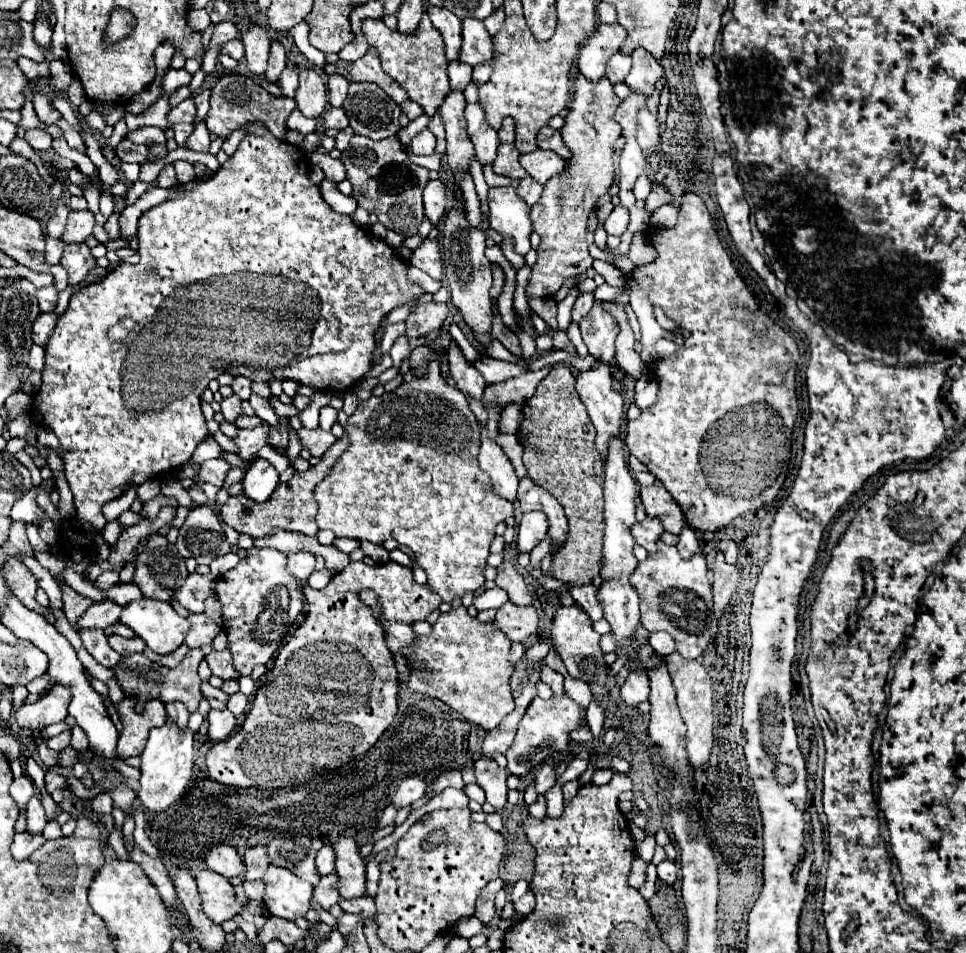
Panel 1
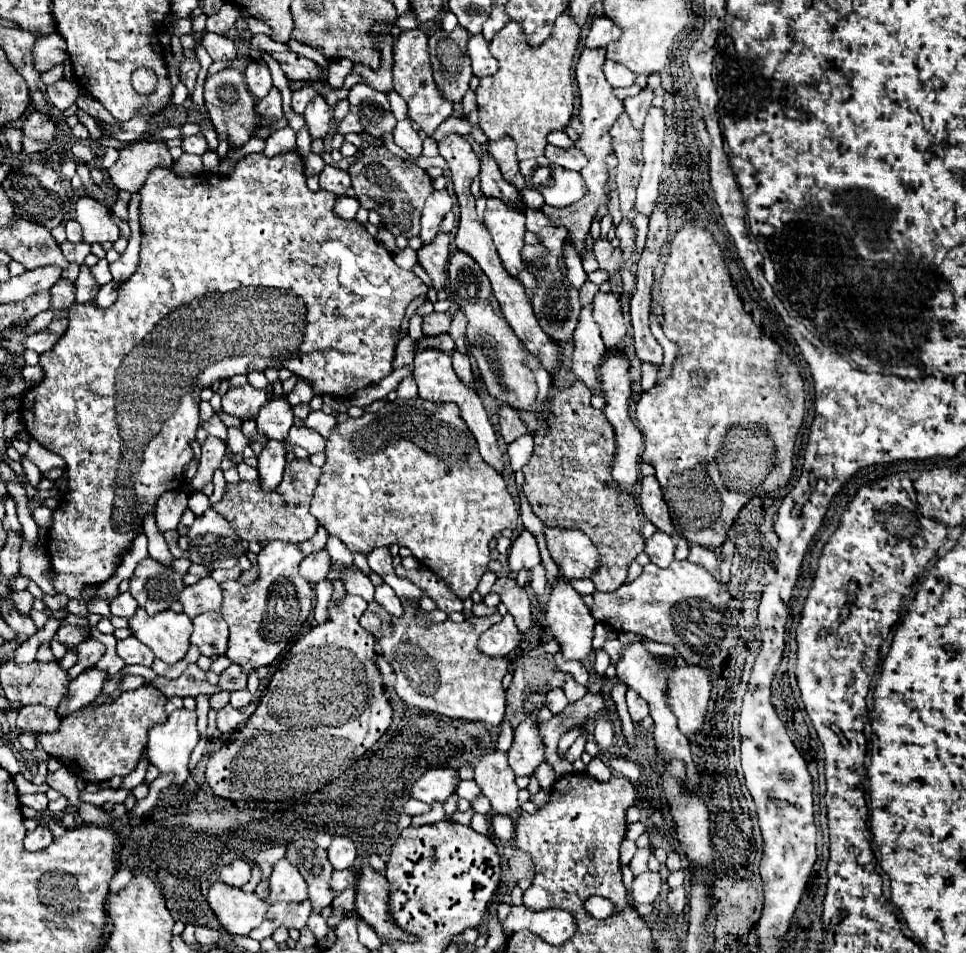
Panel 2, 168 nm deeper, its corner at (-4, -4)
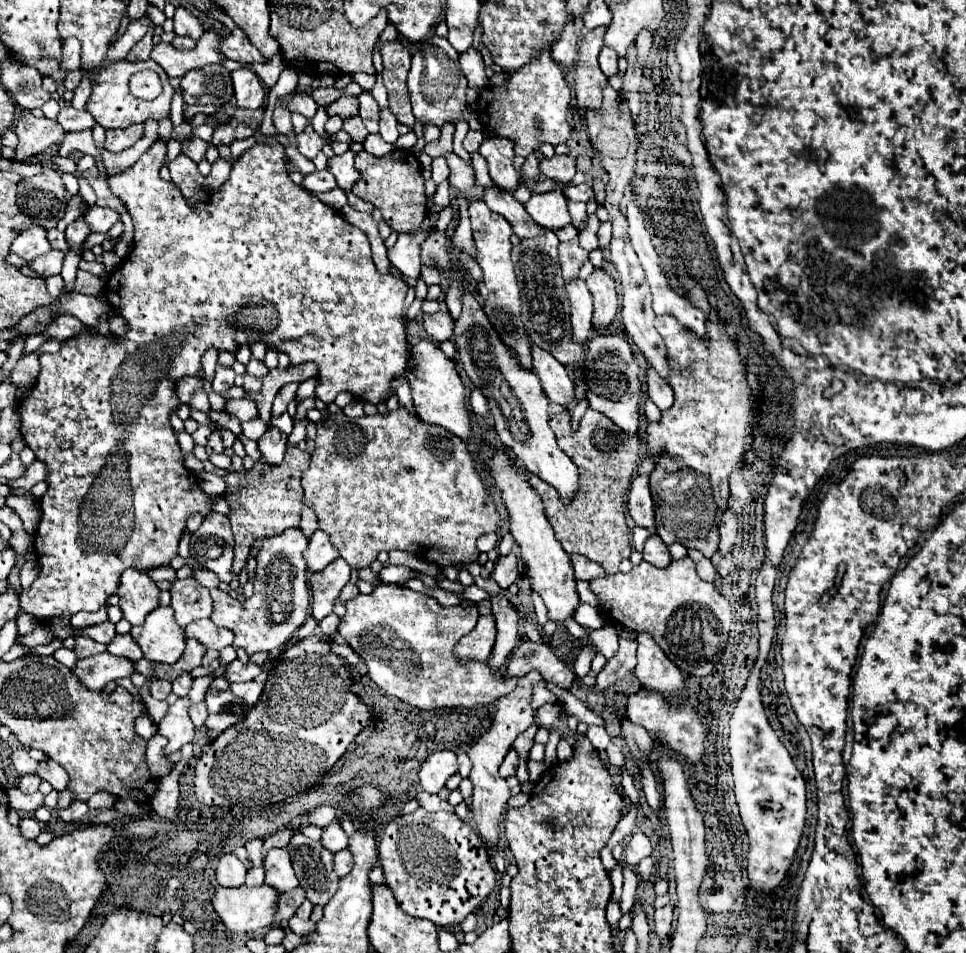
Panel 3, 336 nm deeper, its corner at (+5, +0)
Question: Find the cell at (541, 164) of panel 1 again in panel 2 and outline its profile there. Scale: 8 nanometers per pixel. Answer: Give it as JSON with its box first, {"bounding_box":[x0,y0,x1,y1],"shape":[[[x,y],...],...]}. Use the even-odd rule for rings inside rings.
{"bounding_box":[520,155,586,207],"shape":[[[544,155],[520,161],[520,173],[530,189],[542,193],[546,205],[568,207],[586,195],[586,185],[580,173],[552,165]]]}

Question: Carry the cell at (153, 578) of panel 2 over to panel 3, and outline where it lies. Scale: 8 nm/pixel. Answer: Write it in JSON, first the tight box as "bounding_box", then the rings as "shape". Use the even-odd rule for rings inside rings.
{"bounding_box":[117,569,161,625],"shape":[[[127,569],[121,575],[117,593],[121,597],[119,605],[123,609],[123,617],[131,625],[143,625],[145,617],[159,607],[161,589],[145,571]]]}

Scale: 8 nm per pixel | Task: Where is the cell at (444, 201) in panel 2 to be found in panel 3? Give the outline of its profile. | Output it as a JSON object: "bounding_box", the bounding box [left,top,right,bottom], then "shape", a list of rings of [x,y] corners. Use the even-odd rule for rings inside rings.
{"bounding_box":[389,231,431,279],"shape":[[[421,231],[421,233],[407,233],[399,235],[397,243],[393,249],[389,249],[389,261],[405,275],[411,279],[419,279],[419,269],[421,269],[421,257],[419,249],[421,243],[427,239],[431,231]]]}

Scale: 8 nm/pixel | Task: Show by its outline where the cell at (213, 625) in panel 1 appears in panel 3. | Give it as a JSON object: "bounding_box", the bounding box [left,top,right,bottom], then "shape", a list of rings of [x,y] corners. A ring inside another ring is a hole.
{"bounding_box":[185,619,233,651],"shape":[[[197,619],[185,627],[185,637],[197,639],[205,649],[221,651],[223,647],[233,643],[231,631],[217,627],[211,619]]]}

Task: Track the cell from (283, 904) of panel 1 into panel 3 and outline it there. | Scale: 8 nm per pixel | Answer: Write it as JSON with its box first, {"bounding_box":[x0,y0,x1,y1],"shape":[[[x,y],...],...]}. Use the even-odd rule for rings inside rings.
{"bounding_box":[263,849,299,893],"shape":[[[273,849],[271,853],[267,853],[267,857],[263,859],[263,869],[265,869],[265,885],[277,889],[279,893],[293,891],[299,885],[287,849]]]}

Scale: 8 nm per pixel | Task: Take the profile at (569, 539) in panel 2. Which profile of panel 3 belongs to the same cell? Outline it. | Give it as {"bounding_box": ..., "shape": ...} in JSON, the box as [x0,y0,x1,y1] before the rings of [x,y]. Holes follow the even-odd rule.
{"bounding_box":[571,555,605,581],"shape":[[[571,555],[573,561],[573,569],[575,569],[575,579],[583,579],[583,581],[593,581],[597,577],[605,577],[603,567],[595,561],[589,561],[585,555]]]}

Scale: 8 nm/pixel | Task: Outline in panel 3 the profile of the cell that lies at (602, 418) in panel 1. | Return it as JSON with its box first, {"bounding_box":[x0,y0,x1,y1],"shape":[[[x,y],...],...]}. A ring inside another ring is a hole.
{"bounding_box":[565,279,593,345],"shape":[[[577,279],[573,283],[565,283],[571,303],[571,327],[573,327],[573,341],[577,345],[589,343],[593,335],[591,317],[593,317],[593,301],[585,281]]]}

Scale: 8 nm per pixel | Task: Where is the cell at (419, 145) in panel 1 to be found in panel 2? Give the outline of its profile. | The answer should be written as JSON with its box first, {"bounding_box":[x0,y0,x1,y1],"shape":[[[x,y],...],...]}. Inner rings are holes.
{"bounding_box":[394,119,422,157],"shape":[[[408,119],[396,123],[394,143],[396,143],[398,147],[402,147],[402,149],[404,149],[408,155],[412,155],[412,157],[418,157],[418,155],[422,153],[422,141],[420,141],[418,133],[412,129],[412,125],[410,125]]]}

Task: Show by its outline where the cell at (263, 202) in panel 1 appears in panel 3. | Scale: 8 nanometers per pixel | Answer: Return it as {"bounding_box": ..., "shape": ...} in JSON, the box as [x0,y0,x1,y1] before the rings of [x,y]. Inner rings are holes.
{"bounding_box":[19,137,409,619],"shape":[[[275,137],[267,139],[267,143],[253,145],[247,149],[231,169],[229,179],[221,185],[219,191],[211,193],[211,197],[195,207],[183,197],[181,189],[173,181],[165,181],[159,177],[159,165],[165,161],[167,155],[167,145],[165,141],[155,141],[149,151],[145,151],[137,163],[129,169],[125,169],[119,175],[109,177],[109,187],[111,193],[117,195],[129,215],[133,217],[135,225],[135,239],[133,239],[133,249],[123,261],[123,265],[113,271],[113,277],[107,281],[105,297],[113,305],[113,309],[125,317],[129,331],[125,335],[101,335],[93,329],[87,329],[67,341],[63,341],[61,349],[53,355],[45,353],[39,355],[41,371],[39,371],[39,383],[35,381],[31,393],[19,401],[19,415],[21,415],[21,435],[27,439],[27,445],[35,451],[37,459],[45,461],[49,467],[49,489],[41,497],[41,521],[35,531],[35,551],[39,559],[39,575],[35,583],[19,595],[21,599],[21,609],[37,619],[47,619],[53,615],[59,617],[69,617],[79,611],[99,611],[99,607],[107,601],[109,595],[117,591],[119,577],[125,569],[135,567],[135,569],[151,569],[159,565],[169,565],[169,561],[177,555],[177,545],[181,539],[181,533],[185,529],[185,521],[193,511],[199,511],[201,515],[207,515],[211,509],[211,495],[203,493],[197,479],[187,471],[183,465],[183,455],[175,437],[175,431],[171,427],[171,413],[177,411],[179,397],[175,395],[177,381],[183,377],[195,377],[201,371],[201,357],[209,347],[215,347],[219,353],[229,351],[237,353],[241,345],[253,345],[257,341],[265,343],[267,347],[287,353],[291,359],[291,365],[301,365],[307,361],[317,363],[319,375],[317,375],[317,397],[325,403],[331,403],[341,391],[347,391],[355,395],[357,399],[369,401],[369,403],[379,403],[385,399],[393,377],[399,377],[405,371],[409,349],[407,349],[407,339],[405,339],[405,325],[403,325],[403,299],[407,293],[405,281],[391,277],[391,275],[381,275],[373,263],[371,247],[367,241],[367,235],[347,223],[335,209],[325,205],[323,201],[317,199],[315,193],[307,191],[301,185],[295,185],[289,179],[289,173],[285,169],[285,149],[281,143],[275,141]]]}

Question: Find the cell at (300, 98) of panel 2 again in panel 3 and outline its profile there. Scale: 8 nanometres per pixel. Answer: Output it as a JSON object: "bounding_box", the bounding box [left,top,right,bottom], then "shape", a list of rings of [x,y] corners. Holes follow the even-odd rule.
{"bounding_box":[287,93,317,117],"shape":[[[293,93],[293,97],[287,101],[287,109],[289,111],[297,111],[305,117],[313,117],[317,111],[317,103],[313,101],[311,95],[303,95],[303,93]]]}

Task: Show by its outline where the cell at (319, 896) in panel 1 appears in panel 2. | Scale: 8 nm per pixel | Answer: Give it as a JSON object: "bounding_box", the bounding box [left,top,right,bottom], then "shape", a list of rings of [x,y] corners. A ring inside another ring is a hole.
{"bounding_box":[332,869,354,893],"shape":[[[344,869],[344,871],[334,871],[332,873],[332,889],[336,893],[342,893],[346,887],[350,887],[354,883],[354,873],[352,869]]]}

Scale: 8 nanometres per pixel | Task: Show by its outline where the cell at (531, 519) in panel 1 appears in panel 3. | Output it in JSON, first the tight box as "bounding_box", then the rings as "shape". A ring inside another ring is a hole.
{"bounding_box":[491,553,519,589],"shape":[[[509,553],[509,555],[503,555],[497,559],[497,567],[491,575],[493,581],[497,581],[497,585],[501,589],[507,589],[511,583],[515,583],[519,577],[519,571],[517,571],[517,553]]]}

